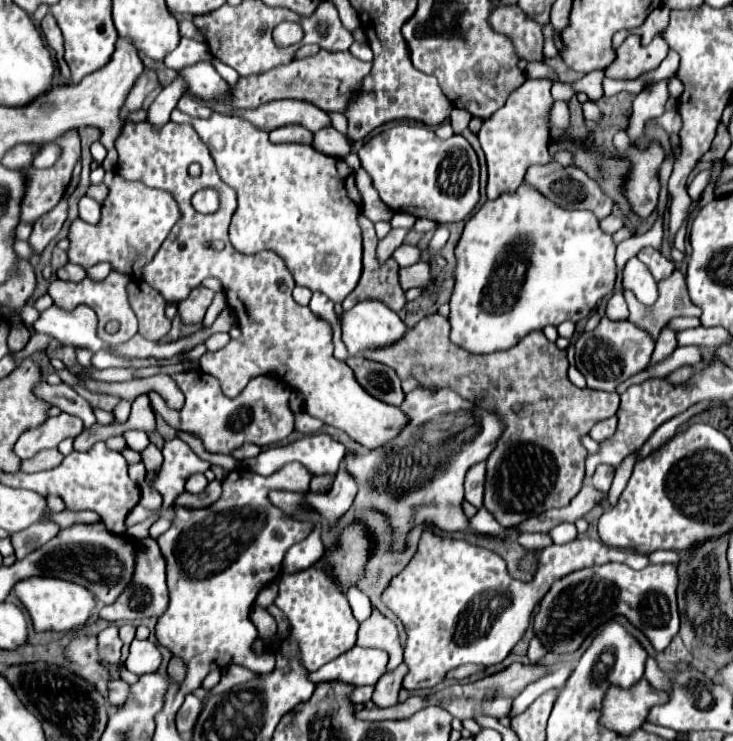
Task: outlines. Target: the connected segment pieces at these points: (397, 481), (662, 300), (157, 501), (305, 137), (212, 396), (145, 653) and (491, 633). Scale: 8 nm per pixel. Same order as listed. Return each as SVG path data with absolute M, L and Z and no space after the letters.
M413 389L407 393L401 409L409 421L389 445L359 453L357 457L345 455L343 459L349 473L357 477L359 491L353 509L377 509L387 515L393 529L393 553L403 553L409 531L423 523L447 533L467 531L467 517L461 511L465 473L471 465L489 457L503 431L497 413L475 407L451 389L437 393Z
M675 269L665 281L657 281L659 297L653 307L645 307L629 293L629 289L623 289L623 297L629 305L629 321L635 325L641 325L641 329L661 329L665 327L673 317L699 317L701 309L689 301L685 277L679 269Z
M155 473L147 475L147 479L141 483L141 501L139 501L139 503L141 503L145 509L149 509L149 511L161 507L161 495L159 495L155 489L151 489L151 487L147 485L153 477L155 477Z
M283 125L283 127L273 129L269 133L269 139L273 143L305 143L305 145L311 145L313 135L303 125Z
M203 371L173 373L171 377L185 395L185 407L181 411L169 409L155 391L149 391L151 409L159 413L173 429L199 435L205 449L211 453L229 455L233 449L245 443L253 443L259 447L275 445L293 431L293 411L289 409L291 389L273 377L257 377L249 381L249 385L233 399L225 397L217 379Z
M133 639L131 653L125 661L125 667L135 675L145 675L145 673L155 673L155 669L159 667L159 661L161 661L159 649L149 639L147 641Z
M425 527L415 557L383 593L385 605L401 619L407 631L405 663L409 665L409 673L403 679L403 687L409 691L431 689L451 669L461 665L501 663L525 635L535 605L541 603L553 581L577 569L603 563L625 563L631 569L645 569L649 559L579 535L567 545L545 547L531 581L519 581L509 575L505 561L497 553L465 541L441 539L431 533L431 527Z

